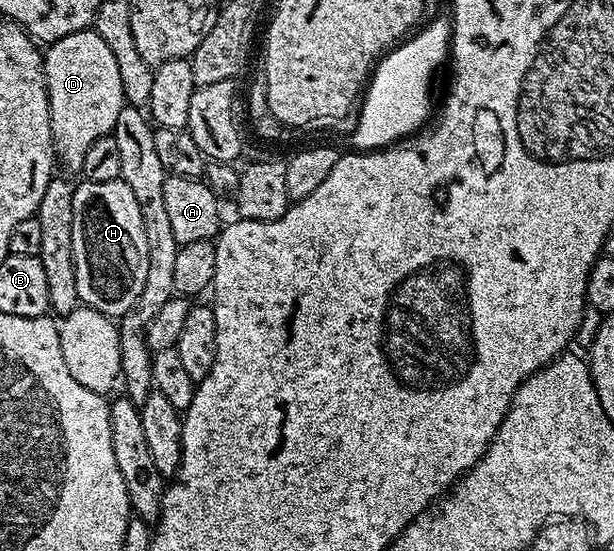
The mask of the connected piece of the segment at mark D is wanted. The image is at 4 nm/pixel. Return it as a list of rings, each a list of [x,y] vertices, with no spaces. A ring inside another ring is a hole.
[[[92,28],[52,42],[43,54],[43,73],[50,101],[51,140],[60,166],[79,173],[90,144],[114,130],[117,116],[126,104],[117,59],[106,46],[105,39]]]

